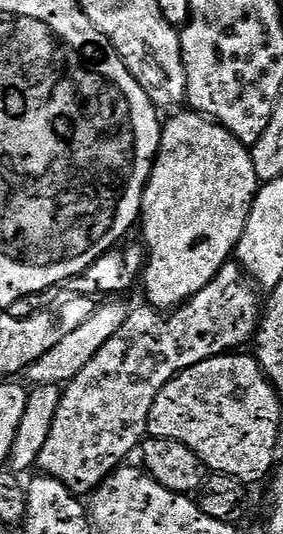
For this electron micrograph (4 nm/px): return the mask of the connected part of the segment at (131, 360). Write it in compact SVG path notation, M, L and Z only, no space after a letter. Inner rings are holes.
M227 262L222 269L216 274L214 280L208 282L208 286L204 286L204 290L200 290L190 300L187 300L181 308L170 311L162 311L149 306L141 306L129 313L124 322L124 326L120 326L120 330L116 330L116 334L112 334L112 338L108 338L108 342L104 342L104 346L100 346L100 350L96 350L96 358L92 358L92 362L88 362L88 366L84 366L84 370L80 370L80 374L76 374L74 380L69 381L65 385L64 391L61 393L59 408L55 412L54 421L51 424L51 432L47 436L42 449L39 452L37 467L41 469L45 475L50 476L53 480L60 481L68 491L74 493L75 496L82 498L87 494L93 493L94 489L123 463L122 460L130 451L137 449L141 445L144 437L147 435L146 419L152 410L152 402L156 398L156 394L160 394L160 390L174 376L179 376L184 370L188 370L192 366L196 366L200 362L204 362L209 356L225 356L231 350L238 350L241 344L249 345L254 339L254 333L258 331L260 317L264 311L263 305L258 304L259 293L256 291L253 283L247 282L248 277L237 263Z

